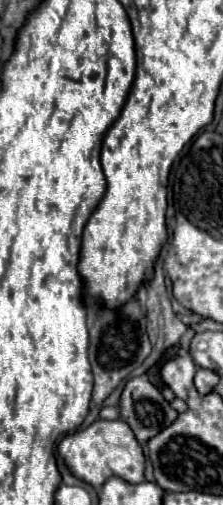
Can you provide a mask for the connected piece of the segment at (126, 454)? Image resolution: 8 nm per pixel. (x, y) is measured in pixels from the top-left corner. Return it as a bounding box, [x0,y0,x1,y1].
[59,419,145,487]

